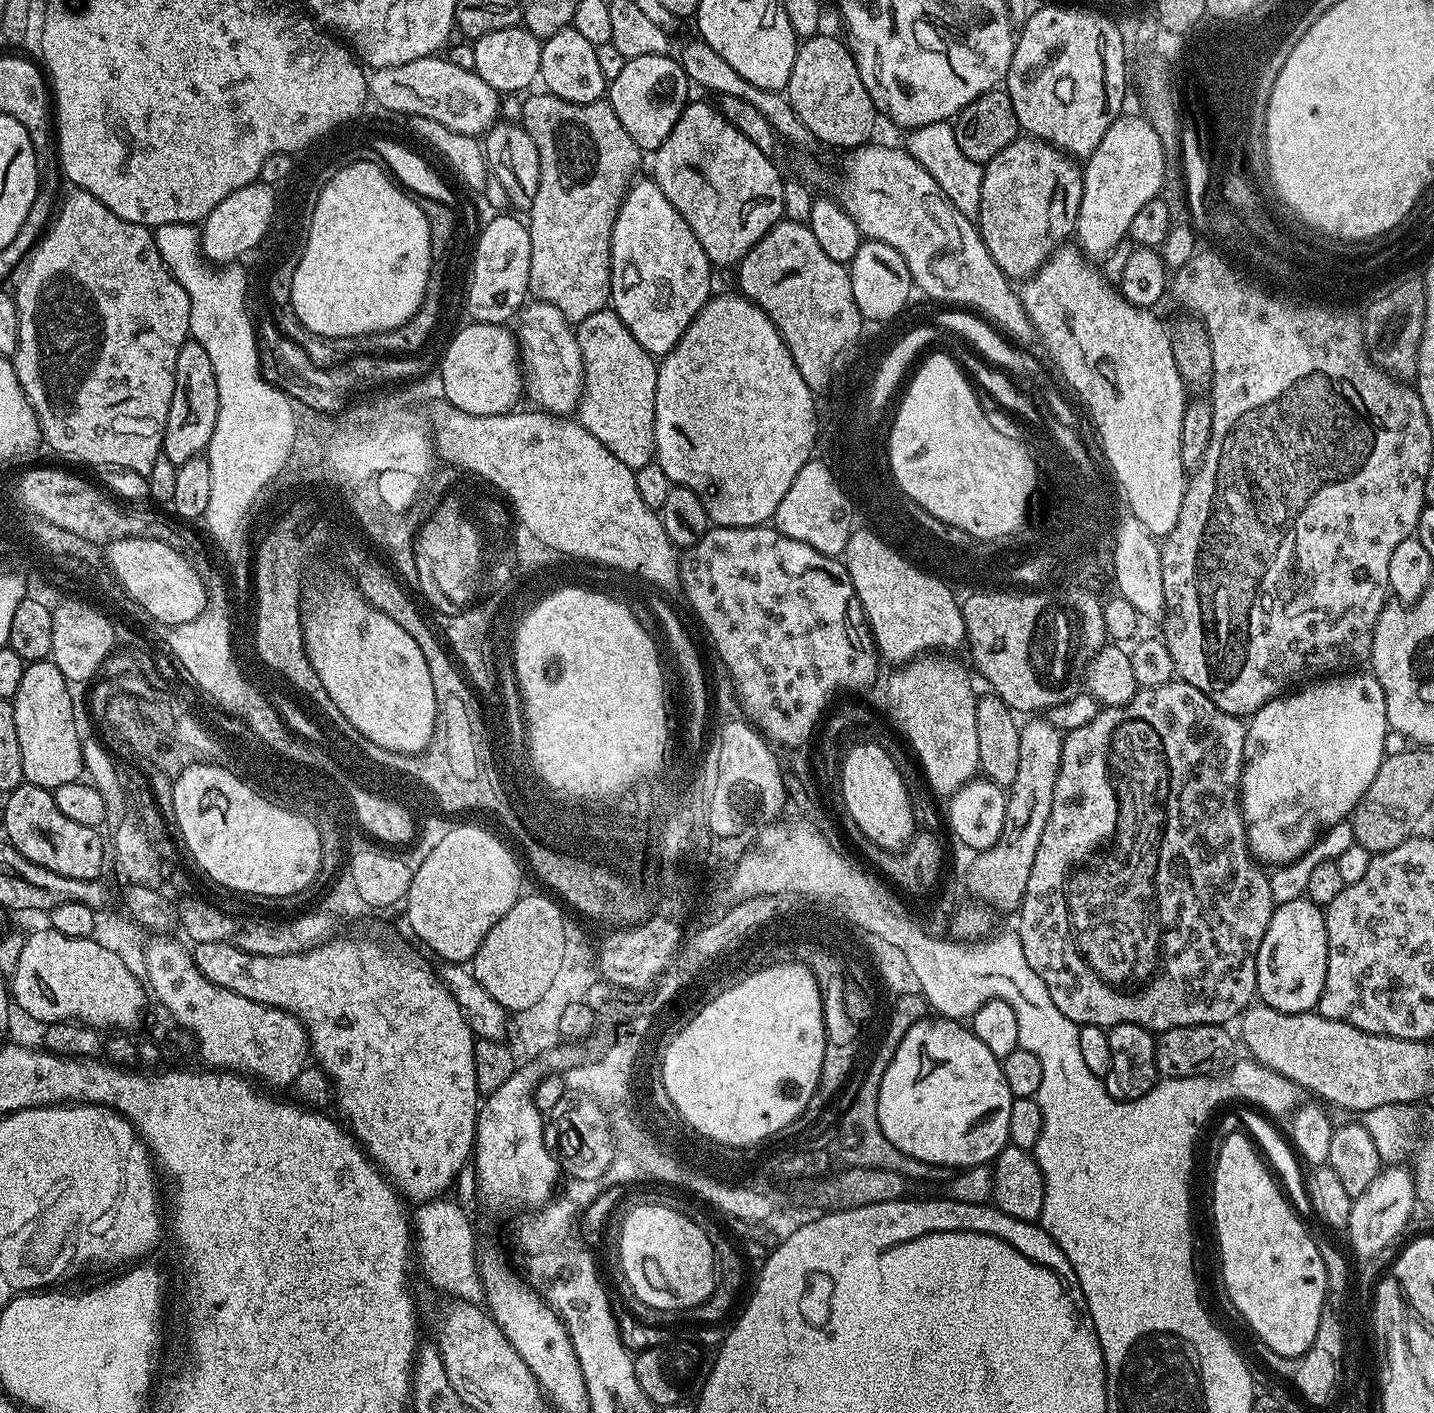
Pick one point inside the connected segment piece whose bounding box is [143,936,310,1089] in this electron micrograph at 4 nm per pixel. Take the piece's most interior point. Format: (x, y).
(236, 1034)

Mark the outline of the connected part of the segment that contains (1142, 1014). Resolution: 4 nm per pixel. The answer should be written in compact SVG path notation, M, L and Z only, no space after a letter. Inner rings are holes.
M1139 690L1132 695L1130 702L1125 704L1118 704L1115 706L1104 706L1099 709L1096 713L1096 717L1092 721L1087 722L1084 726L1078 726L1072 732L1067 733L1064 736L1064 745L1062 746L1062 754L1060 758L1060 765L1058 766L1058 778L1054 782L1054 802L1052 803L1052 809L1050 810L1050 818L1046 822L1046 826L1042 830L1042 842L1038 842L1038 854L1034 854L1034 866L1030 866L1030 882L1026 882L1026 894L1024 895L1024 901L1020 903L1018 909L1018 917L1020 916L1020 928L1018 927L1018 935L1022 942L1022 950L1026 950L1026 962L1030 966L1030 970L1034 970L1034 974L1038 974L1038 978L1042 978L1042 982L1046 982L1046 986L1050 990L1050 998L1054 998L1054 1006L1058 1006L1058 1010L1062 1014L1066 1014L1066 1018L1070 1018L1070 1022L1074 1022L1078 1025L1085 1024L1097 1024L1102 1029L1109 1029L1114 1024L1137 1024L1143 1028L1148 1029L1153 1034L1159 1034L1170 1030L1171 1028L1181 1028L1182 1026L1198 1026L1199 1024L1219 1024L1221 1026L1227 1025L1227 1020L1235 1021L1237 1017L1243 1013L1244 1009L1249 1007L1253 1003L1254 997L1256 996L1256 959L1258 958L1258 946L1262 946L1262 938L1266 934L1266 926L1270 926L1270 918L1272 917L1272 910L1274 907L1274 899L1272 900L1272 884L1268 881L1268 876L1263 867L1250 855L1248 850L1248 836L1244 832L1244 818L1240 811L1240 769L1242 765L1239 762L1228 762L1226 752L1224 752L1224 744L1222 740L1226 740L1226 718L1230 718L1230 714L1226 714L1222 710L1218 710L1218 706L1214 706L1214 702L1210 701L1210 708L1212 712L1220 715L1220 718L1168 718L1162 714L1162 704L1160 700L1140 700L1140 698L1154 698L1154 696L1143 696ZM1092 750L1104 750L1104 756L1102 756L1102 762L1104 762L1104 778L1106 778L1106 784L1112 792L1112 798L1114 798L1114 824L1110 828L1110 832L1098 840L1090 850L1088 850L1088 838L1090 838L1090 832L1088 828L1092 828L1094 832L1094 826L1088 826L1090 824L1090 812L1086 810L1086 844L1084 844L1084 830L1082 830L1082 822L1084 822L1084 792L1082 792L1082 780L1084 778L1090 778L1088 770L1092 772L1092 762L1094 762L1094 756Z

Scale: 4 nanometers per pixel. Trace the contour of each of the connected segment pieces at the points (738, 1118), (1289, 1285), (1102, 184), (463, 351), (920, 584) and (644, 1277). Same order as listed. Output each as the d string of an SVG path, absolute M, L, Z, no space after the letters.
M772 966L769 972L759 972L753 974L750 980L743 979L742 982L737 982L736 987L728 991L728 996L716 998L713 1005L706 1006L706 1011L698 1014L694 1022L690 1022L688 1029L682 1030L682 1034L674 1038L672 1052L666 1053L666 1066L662 1078L678 1114L697 1137L711 1138L717 1145L724 1145L727 1140L743 1142L753 1139L755 1135L768 1133L771 1127L784 1125L787 1119L796 1119L807 1110L807 1103L813 1100L819 1084L819 1074L824 1067L825 1039L824 1009L816 1004L816 988L808 982L805 972L798 966Z
M1243 1131L1232 1132L1220 1144L1220 1153L1216 1156L1216 1173L1212 1176L1212 1220L1216 1223L1216 1240L1220 1243L1220 1272L1224 1275L1224 1288L1232 1299L1234 1307L1240 1311L1240 1316L1252 1327L1252 1332L1269 1348L1269 1353L1278 1356L1300 1356L1314 1342L1314 1334L1318 1334L1318 1318L1326 1307L1325 1300L1328 1296L1328 1278L1326 1266L1315 1246L1313 1233L1304 1229L1305 1222L1289 1203L1288 1197L1282 1191L1277 1177L1270 1171L1264 1156L1258 1151L1250 1135Z
M1121 115L1102 134L1102 142L1098 142L1082 168L1084 189L1074 236L1092 258L1114 250L1127 237L1134 214L1144 203L1157 199L1164 186L1164 155L1158 134L1154 134L1147 120L1128 115Z
M504 324L468 325L453 338L444 352L444 361L439 361L445 398L458 410L479 416L497 416L513 411L520 400L520 391L526 388L522 375L522 355L515 335L507 332Z
M852 532L842 559L850 574L850 582L854 582L875 651L885 661L907 662L929 650L952 650L948 648L956 648L959 644L961 647L965 643L964 621L955 613L950 590L937 579L931 580L929 576L920 576L920 572L912 572L912 568L908 568L904 560L896 560L880 540L872 540L862 532Z
M668 1206L629 1207L623 1213L621 1226L618 1241L620 1272L646 1306L660 1308L665 1314L671 1314L692 1309L711 1298L718 1279L718 1261L716 1262L716 1252L712 1249L715 1248L714 1242L701 1227L694 1226L691 1218Z

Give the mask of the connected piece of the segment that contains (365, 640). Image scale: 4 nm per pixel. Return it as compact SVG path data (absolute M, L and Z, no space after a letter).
M356 586L336 588L332 601L326 606L312 608L309 615L307 653L321 679L324 696L332 707L341 711L346 721L369 739L373 746L394 752L421 752L435 726L435 698L429 667L413 638L394 619L368 603Z

